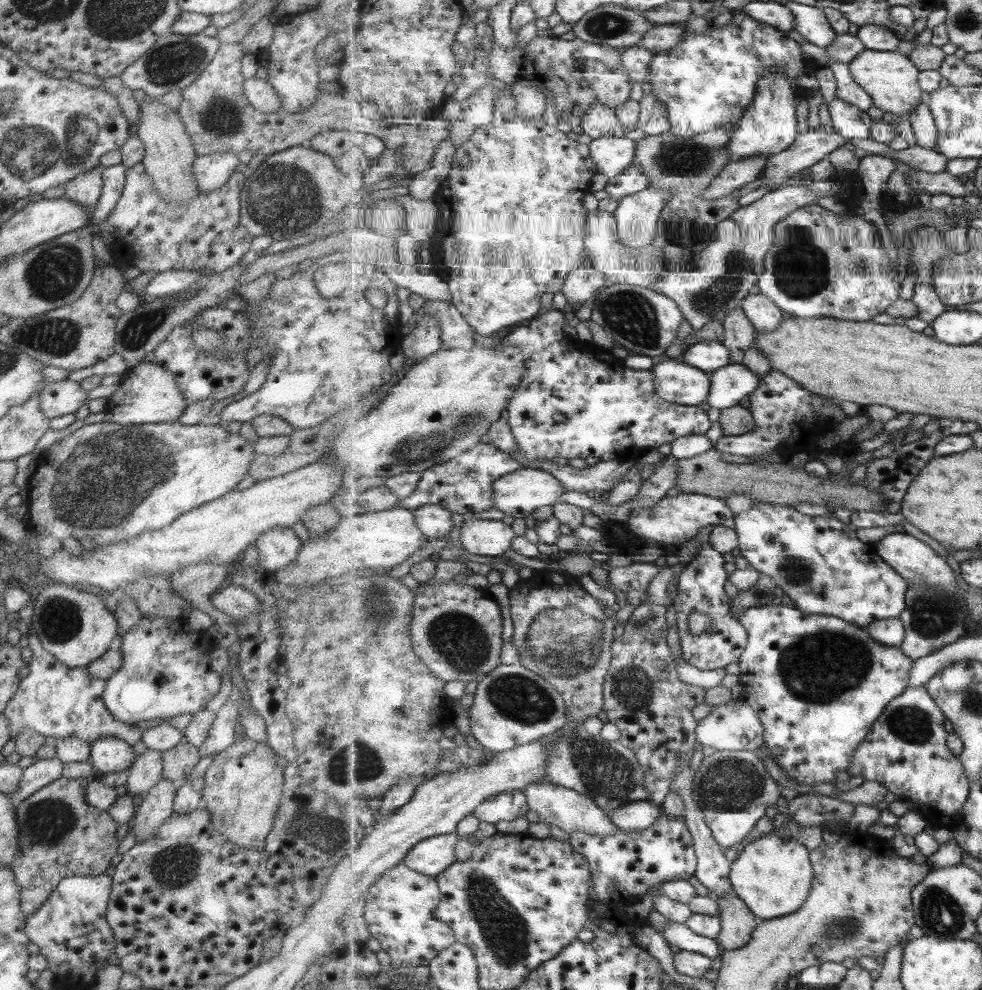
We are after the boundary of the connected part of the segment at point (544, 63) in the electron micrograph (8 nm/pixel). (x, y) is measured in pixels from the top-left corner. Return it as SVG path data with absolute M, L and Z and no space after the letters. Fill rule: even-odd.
M535 37L524 55L524 70L521 78L542 89L551 97L555 114L572 126L581 126L584 114L595 103L611 108L622 107L633 92L630 72L624 67L625 50L604 44L590 43L579 37L562 40L559 37Z

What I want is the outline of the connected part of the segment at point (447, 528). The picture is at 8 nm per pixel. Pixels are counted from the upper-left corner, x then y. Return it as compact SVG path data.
M426 504L414 510L414 517L418 527L425 537L442 542L453 530L453 516L440 504Z

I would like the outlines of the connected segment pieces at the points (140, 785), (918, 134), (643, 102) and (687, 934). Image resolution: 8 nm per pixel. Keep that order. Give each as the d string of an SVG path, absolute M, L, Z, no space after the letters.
M145 749L129 767L126 778L127 794L147 794L162 779L161 751Z
M926 99L909 116L916 144L929 150L937 151L937 142L939 142L939 132L937 131L936 120L934 119L930 103Z
M651 92L640 100L641 112L637 128L643 132L645 138L659 136L668 132L672 127L667 105Z
M668 920L666 927L660 932L671 943L671 946L678 946L681 951L703 954L712 959L721 956L723 948L716 939L693 932L687 923Z

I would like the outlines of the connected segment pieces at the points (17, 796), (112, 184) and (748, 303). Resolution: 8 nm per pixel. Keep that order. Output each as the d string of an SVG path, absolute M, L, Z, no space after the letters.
M57 758L35 760L33 764L22 769L18 787L14 791L8 792L8 797L15 805L25 800L42 786L61 777L63 766L64 764Z
M121 164L101 167L101 191L99 200L92 210L90 224L101 224L113 210L123 191L126 168Z
M762 293L748 295L743 299L741 307L756 326L757 333L774 331L783 320L783 309Z

